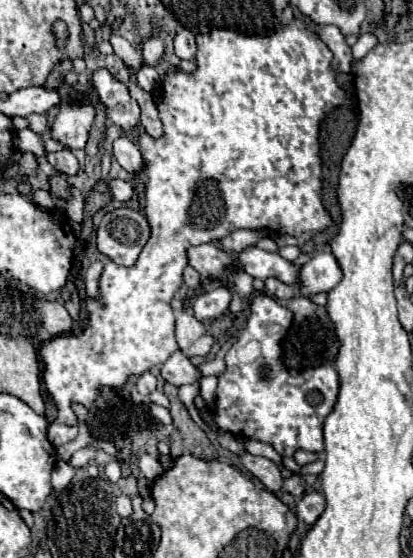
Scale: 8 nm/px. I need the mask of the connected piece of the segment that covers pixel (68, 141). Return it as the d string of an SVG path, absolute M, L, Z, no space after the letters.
M91 102L63 104L51 124L51 138L69 150L83 150L95 118Z

